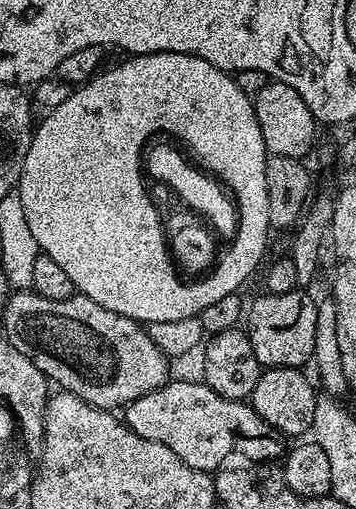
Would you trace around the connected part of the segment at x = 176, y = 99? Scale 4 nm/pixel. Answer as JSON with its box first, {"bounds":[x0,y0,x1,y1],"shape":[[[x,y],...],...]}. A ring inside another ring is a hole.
{"bounds":[16,50,272,324],"shape":[[[161,50],[159,54],[136,54],[125,60],[127,62],[122,62],[119,66],[112,67],[111,70],[103,69],[89,82],[83,82],[81,86],[71,89],[69,91],[71,94],[43,122],[33,127],[28,156],[24,160],[24,168],[16,190],[23,200],[24,215],[27,216],[28,225],[32,228],[39,251],[52,256],[52,260],[56,260],[56,264],[60,264],[60,268],[64,268],[64,272],[72,276],[72,284],[79,295],[96,300],[104,308],[133,318],[139,324],[149,324],[160,320],[184,320],[201,315],[202,310],[208,308],[208,304],[213,304],[215,300],[220,300],[223,296],[239,293],[243,289],[241,286],[253,276],[254,269],[258,265],[259,267],[263,265],[262,257],[266,254],[266,237],[272,234],[268,180],[266,179],[268,151],[264,144],[264,136],[260,136],[260,124],[256,120],[251,95],[245,94],[227,71],[208,64],[208,60],[200,56],[167,50]],[[154,126],[170,126],[170,130],[182,134],[182,138],[186,138],[186,142],[190,142],[190,146],[194,146],[194,150],[198,150],[198,154],[202,154],[202,158],[208,160],[209,166],[218,166],[218,170],[206,170],[206,198],[202,198],[198,190],[186,190],[186,186],[182,186],[182,194],[190,194],[190,198],[194,198],[190,206],[198,206],[198,210],[202,210],[201,221],[204,224],[185,227],[186,258],[190,263],[182,262],[179,266],[170,262],[170,254],[166,251],[167,235],[158,231],[158,222],[154,222],[154,213],[150,212],[152,200],[149,190],[138,186],[138,142],[142,142],[142,138],[146,138],[146,130],[154,130]],[[98,182],[102,185],[102,210],[106,213],[102,218],[102,226],[98,226]]]}

